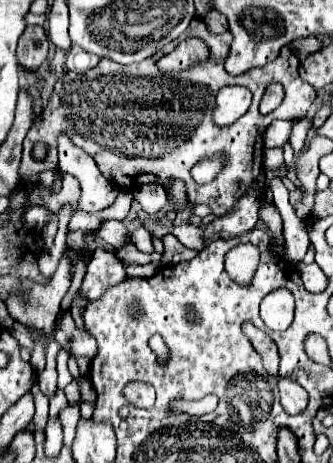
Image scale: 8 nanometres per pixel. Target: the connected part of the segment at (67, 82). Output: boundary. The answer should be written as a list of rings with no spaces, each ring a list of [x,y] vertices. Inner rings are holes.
[[[204,21],[200,33],[202,35],[196,37],[208,45],[210,55],[204,63],[196,63],[186,71],[164,73],[164,77],[156,77],[160,73],[156,61],[162,57],[162,53],[158,53],[144,59],[142,63],[118,65],[110,59],[100,59],[100,63],[84,75],[76,75],[74,71],[62,73],[54,83],[46,111],[42,111],[42,123],[32,125],[24,139],[24,153],[18,169],[20,185],[36,185],[42,171],[58,169],[58,135],[70,135],[76,147],[86,149],[92,155],[106,179],[122,187],[138,187],[150,181],[164,187],[168,181],[180,179],[186,185],[186,197],[190,203],[204,203],[216,217],[224,215],[236,203],[236,199],[244,195],[262,175],[262,133],[266,127],[274,120],[294,121],[304,117],[316,97],[316,91],[300,79],[300,61],[288,47],[284,47],[280,55],[268,65],[248,71],[246,75],[232,77],[224,69],[232,35],[228,31],[222,35],[210,35]],[[272,81],[278,81],[284,87],[282,107],[268,115],[260,115],[260,97],[266,85]],[[224,85],[246,85],[252,91],[254,101],[244,117],[240,117],[234,125],[220,129],[212,123],[212,103],[218,89]],[[40,139],[50,143],[48,159],[42,163],[34,161],[30,155],[32,145]],[[218,153],[226,155],[226,165],[214,177],[214,181],[206,185],[192,181],[190,169],[198,161]]]

